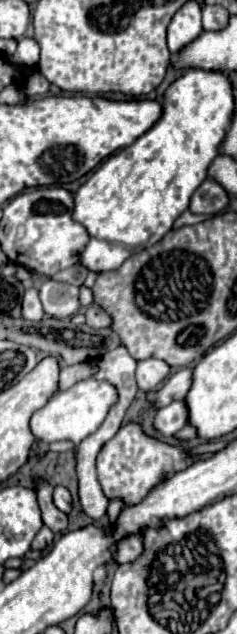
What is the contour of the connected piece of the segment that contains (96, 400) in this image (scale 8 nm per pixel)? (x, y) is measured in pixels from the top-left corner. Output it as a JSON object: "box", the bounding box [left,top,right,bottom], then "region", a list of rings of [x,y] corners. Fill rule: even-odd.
{"box":[30,378,116,444],"region":[[[88,378],[64,392],[54,394],[44,408],[34,412],[30,420],[30,430],[36,436],[36,440],[42,440],[46,444],[56,440],[72,440],[74,444],[78,444],[80,440],[84,440],[86,436],[94,434],[100,428],[114,402],[116,402],[116,390],[112,384]]]}

